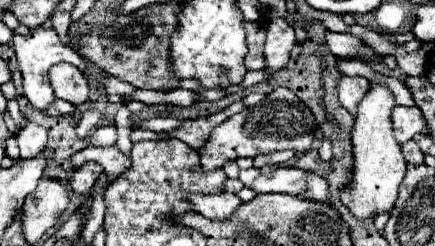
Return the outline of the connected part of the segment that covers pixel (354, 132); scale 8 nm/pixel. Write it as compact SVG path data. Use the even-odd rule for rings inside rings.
M371 82L369 92L357 106L357 116L351 128L351 144L353 144L351 180L341 190L341 202L343 206L349 208L355 220L375 218L383 212L389 214L389 210L393 210L393 202L397 200L397 190L405 178L407 164L403 160L401 148L391 128L393 106L395 106L395 98L391 90L377 82Z

